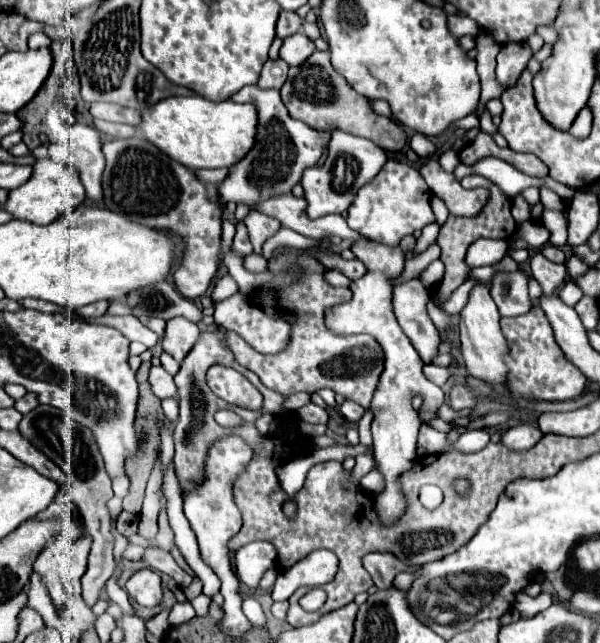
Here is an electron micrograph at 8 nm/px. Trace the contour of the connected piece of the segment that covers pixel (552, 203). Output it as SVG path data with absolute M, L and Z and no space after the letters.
M540 186L540 200L546 208L562 210L562 200L558 200L558 194L554 190L550 190L548 186Z

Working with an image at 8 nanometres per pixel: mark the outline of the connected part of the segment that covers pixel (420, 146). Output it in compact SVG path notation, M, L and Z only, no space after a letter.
M416 133L411 138L409 145L420 158L428 157L436 151L436 147L430 139L420 133Z

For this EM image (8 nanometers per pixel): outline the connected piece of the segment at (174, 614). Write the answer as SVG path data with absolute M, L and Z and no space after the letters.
M178 602L172 606L170 610L170 624L172 626L178 626L182 622L188 622L190 616L194 616L194 608L190 602Z

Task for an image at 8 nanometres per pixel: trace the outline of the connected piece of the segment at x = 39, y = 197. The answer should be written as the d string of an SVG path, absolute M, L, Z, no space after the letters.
M42 150L42 156L34 164L34 176L30 176L30 180L22 184L22 188L14 188L8 192L8 198L2 204L2 210L12 214L16 220L28 220L32 224L50 224L60 214L80 206L84 200L86 200L84 186L78 178L76 168L50 162L46 156L46 150Z

